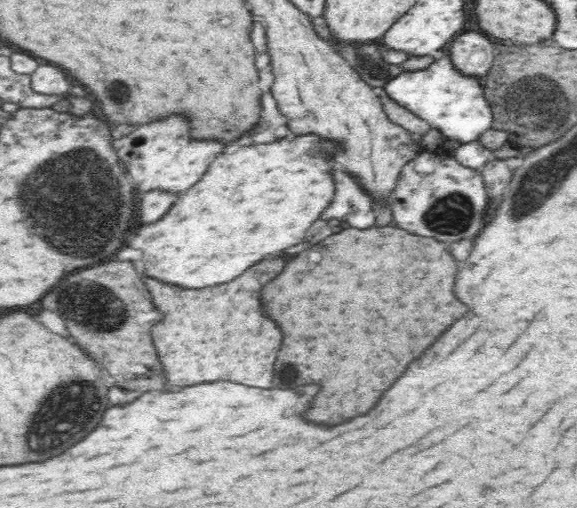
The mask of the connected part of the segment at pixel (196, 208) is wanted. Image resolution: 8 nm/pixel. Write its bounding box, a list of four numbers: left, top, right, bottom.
[129,133,345,287]

